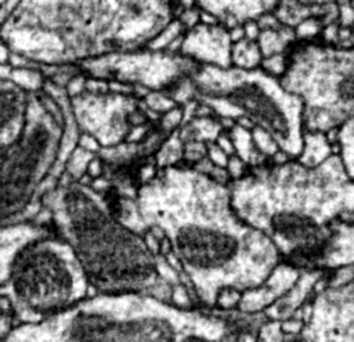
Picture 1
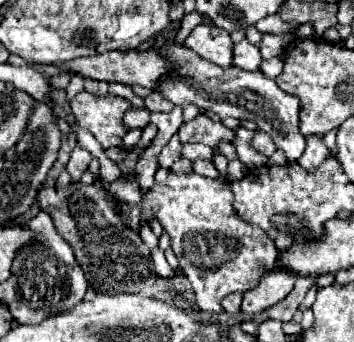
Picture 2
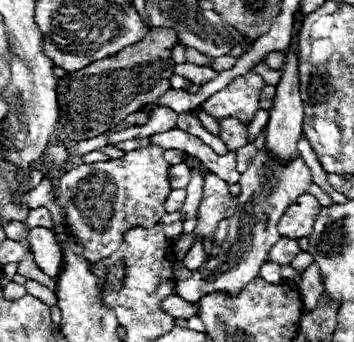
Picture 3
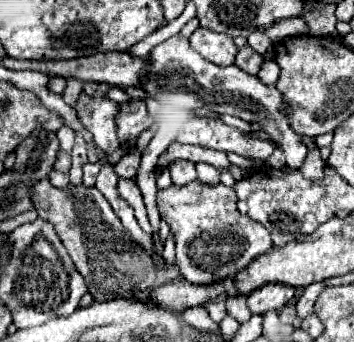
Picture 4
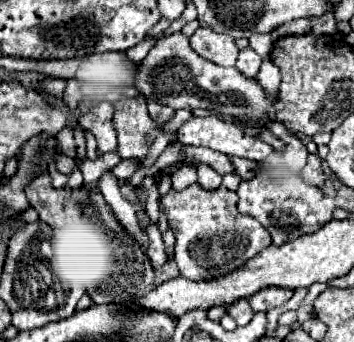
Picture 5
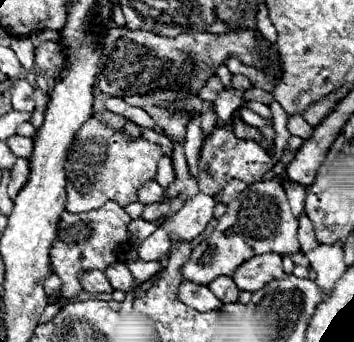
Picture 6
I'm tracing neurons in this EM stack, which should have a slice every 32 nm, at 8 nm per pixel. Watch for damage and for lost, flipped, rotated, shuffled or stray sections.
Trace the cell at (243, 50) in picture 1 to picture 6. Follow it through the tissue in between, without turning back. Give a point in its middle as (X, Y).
(225, 288)

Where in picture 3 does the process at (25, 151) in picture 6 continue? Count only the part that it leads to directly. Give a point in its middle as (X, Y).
(40, 217)

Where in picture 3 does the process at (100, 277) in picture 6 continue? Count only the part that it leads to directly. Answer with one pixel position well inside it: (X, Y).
(179, 308)

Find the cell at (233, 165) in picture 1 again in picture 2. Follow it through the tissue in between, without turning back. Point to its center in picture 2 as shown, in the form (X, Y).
(236, 170)

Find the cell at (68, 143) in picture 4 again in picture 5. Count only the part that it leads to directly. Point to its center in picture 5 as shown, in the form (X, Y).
(66, 138)

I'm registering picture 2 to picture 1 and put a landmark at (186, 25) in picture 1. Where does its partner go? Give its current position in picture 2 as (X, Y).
(186, 25)

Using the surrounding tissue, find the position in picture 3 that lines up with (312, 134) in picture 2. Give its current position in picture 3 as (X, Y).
(203, 309)

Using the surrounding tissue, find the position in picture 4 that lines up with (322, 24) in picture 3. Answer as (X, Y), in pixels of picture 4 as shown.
(18, 39)

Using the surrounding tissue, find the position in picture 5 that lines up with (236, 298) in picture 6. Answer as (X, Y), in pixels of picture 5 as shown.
(250, 51)

